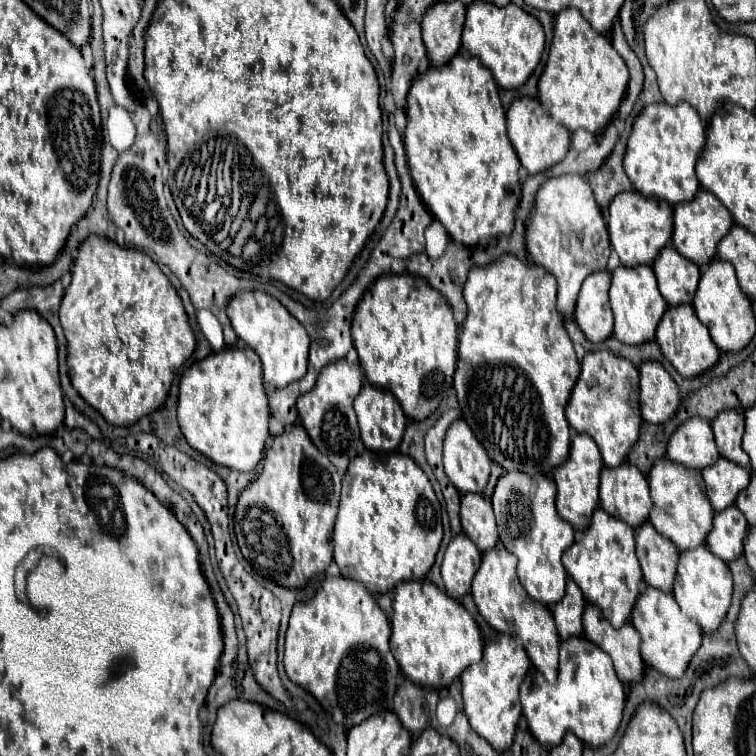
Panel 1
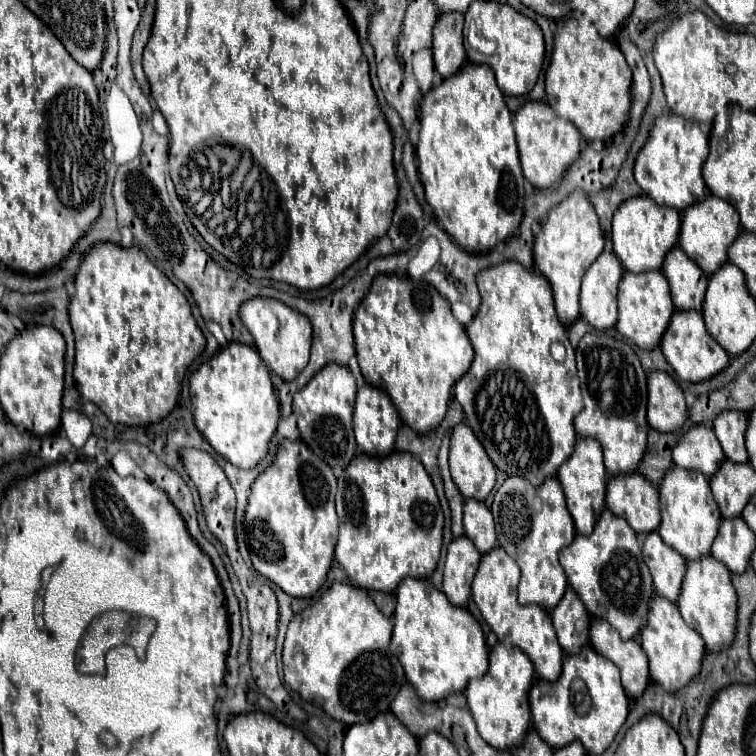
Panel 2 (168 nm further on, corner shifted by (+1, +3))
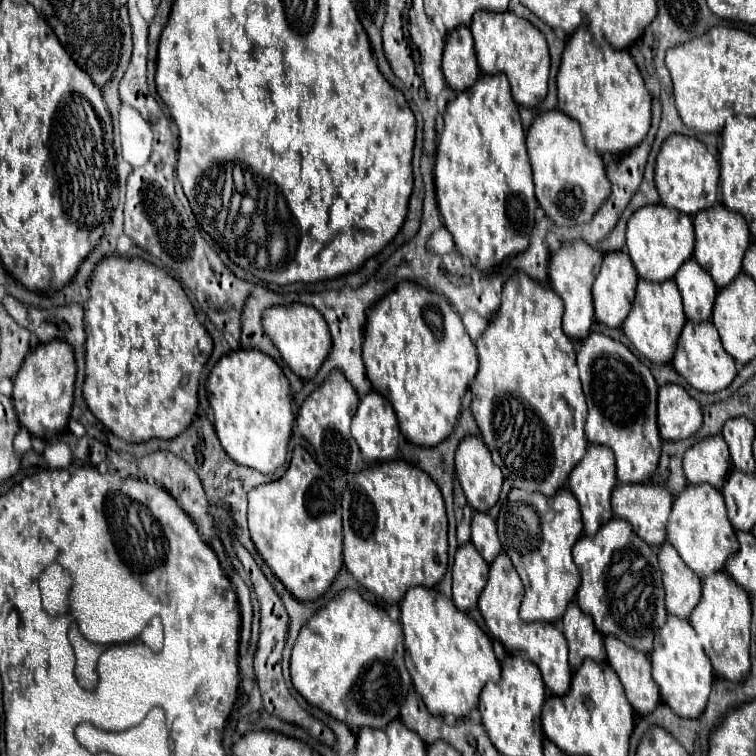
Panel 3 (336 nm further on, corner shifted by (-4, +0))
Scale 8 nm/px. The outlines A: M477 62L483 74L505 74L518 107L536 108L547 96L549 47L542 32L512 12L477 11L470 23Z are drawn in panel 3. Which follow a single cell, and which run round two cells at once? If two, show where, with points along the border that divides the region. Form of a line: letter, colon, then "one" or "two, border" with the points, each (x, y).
A: one

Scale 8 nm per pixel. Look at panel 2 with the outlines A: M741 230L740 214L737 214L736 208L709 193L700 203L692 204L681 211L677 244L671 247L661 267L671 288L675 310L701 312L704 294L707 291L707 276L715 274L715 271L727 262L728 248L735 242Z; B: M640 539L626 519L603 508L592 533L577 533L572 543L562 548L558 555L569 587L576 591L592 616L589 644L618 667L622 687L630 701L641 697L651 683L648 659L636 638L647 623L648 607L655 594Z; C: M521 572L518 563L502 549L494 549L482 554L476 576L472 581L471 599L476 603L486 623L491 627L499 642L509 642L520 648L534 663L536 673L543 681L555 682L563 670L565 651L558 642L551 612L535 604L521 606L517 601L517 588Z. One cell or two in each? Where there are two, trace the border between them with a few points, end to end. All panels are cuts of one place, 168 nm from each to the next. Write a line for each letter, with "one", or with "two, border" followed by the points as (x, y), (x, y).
A: two, border (677, 243), (680, 249), (707, 275)
B: two, border (592, 619), (595, 617), (603, 618), (622, 639), (635, 638)
C: one

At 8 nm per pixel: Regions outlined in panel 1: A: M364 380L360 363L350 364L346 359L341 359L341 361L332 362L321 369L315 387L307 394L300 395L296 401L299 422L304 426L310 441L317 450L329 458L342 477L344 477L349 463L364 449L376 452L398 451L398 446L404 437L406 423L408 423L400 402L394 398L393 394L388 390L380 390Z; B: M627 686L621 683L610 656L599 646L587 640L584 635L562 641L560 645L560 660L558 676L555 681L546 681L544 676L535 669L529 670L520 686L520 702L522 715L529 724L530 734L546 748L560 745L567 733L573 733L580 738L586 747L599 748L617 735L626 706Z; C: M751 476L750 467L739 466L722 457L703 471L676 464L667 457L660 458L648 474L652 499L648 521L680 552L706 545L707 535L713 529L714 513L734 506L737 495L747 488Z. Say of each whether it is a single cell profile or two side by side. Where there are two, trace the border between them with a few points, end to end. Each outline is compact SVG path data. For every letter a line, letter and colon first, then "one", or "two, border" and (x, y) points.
A: two, border (363, 381), (354, 397), (353, 408), (357, 419), (359, 437), (364, 448)
B: one
C: two, border (702, 471), (701, 477), (704, 481), (705, 491), (714, 512)

